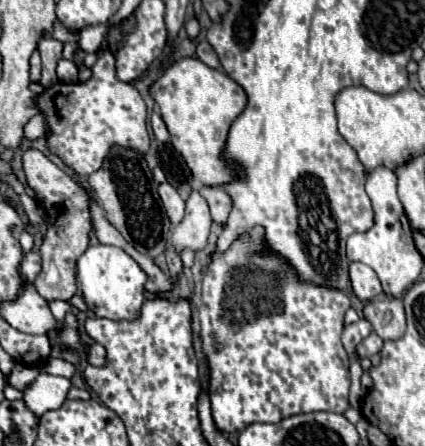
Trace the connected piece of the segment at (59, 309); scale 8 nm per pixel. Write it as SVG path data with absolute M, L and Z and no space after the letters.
M64 301L53 302L53 304L51 304L51 310L53 310L53 314L55 314L55 318L57 318L59 322L61 322L61 318L69 312L75 315L79 313L79 310L73 306L73 304Z

